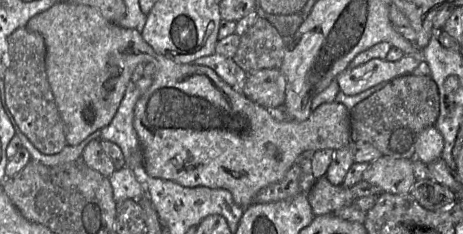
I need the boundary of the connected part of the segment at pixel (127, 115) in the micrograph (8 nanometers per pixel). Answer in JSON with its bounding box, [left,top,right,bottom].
[100,77,153,164]

